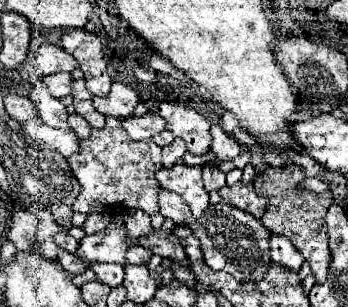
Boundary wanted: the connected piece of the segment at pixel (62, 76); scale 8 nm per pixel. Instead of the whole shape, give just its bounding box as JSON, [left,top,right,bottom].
[45,72,73,98]

